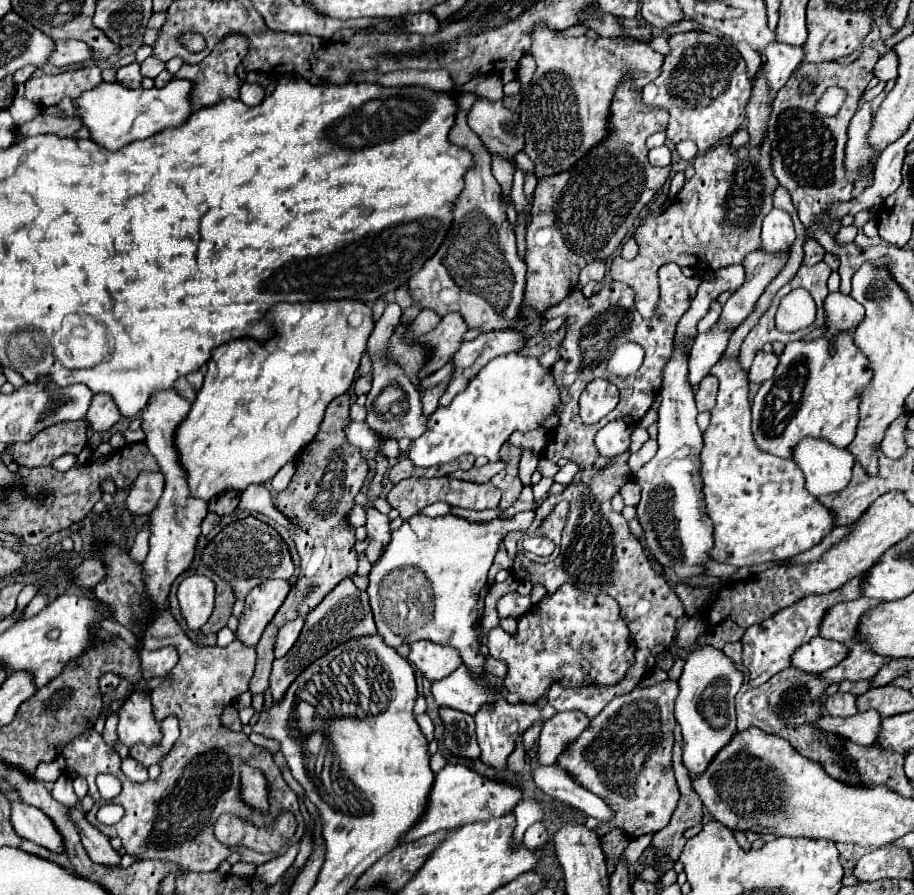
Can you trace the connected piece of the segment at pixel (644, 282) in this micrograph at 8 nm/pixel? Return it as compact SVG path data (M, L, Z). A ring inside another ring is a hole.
M720 143L704 153L694 157L696 175L684 183L676 201L658 217L646 217L634 231L634 239L638 241L638 255L634 259L624 259L622 255L614 255L610 263L610 277L614 281L628 283L636 291L636 309L644 317L652 317L654 305L658 303L658 277L656 271L664 263L678 263L680 267L700 267L708 271L716 271L730 263L742 263L746 253L756 251L760 245L760 227L762 219L772 209L772 193L778 187L778 179L772 173L772 157L770 143L762 143L758 147L750 147L748 143L740 149L732 149L728 143Z

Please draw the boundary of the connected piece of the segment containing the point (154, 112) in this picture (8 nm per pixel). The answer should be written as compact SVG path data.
M172 79L162 89L128 89L120 83L100 83L92 89L86 89L80 93L78 99L74 99L76 113L72 117L78 117L84 127L90 131L90 139L98 145L102 145L108 151L118 151L124 145L152 137L154 133L166 129L166 127L178 127L182 121L186 121L190 109L190 83L182 79Z

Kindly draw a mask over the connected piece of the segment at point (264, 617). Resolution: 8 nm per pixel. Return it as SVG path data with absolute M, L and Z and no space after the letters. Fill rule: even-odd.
M262 581L260 585L256 585L246 595L246 607L240 615L236 631L238 641L254 647L270 619L276 615L278 607L284 603L288 591L288 581Z

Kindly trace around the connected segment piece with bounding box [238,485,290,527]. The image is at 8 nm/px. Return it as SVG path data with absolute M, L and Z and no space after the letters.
M250 485L246 491L240 493L240 511L250 511L250 513L262 513L270 519L274 519L276 523L288 527L288 519L284 519L278 511L276 505L270 497L270 491L266 491L266 485Z

